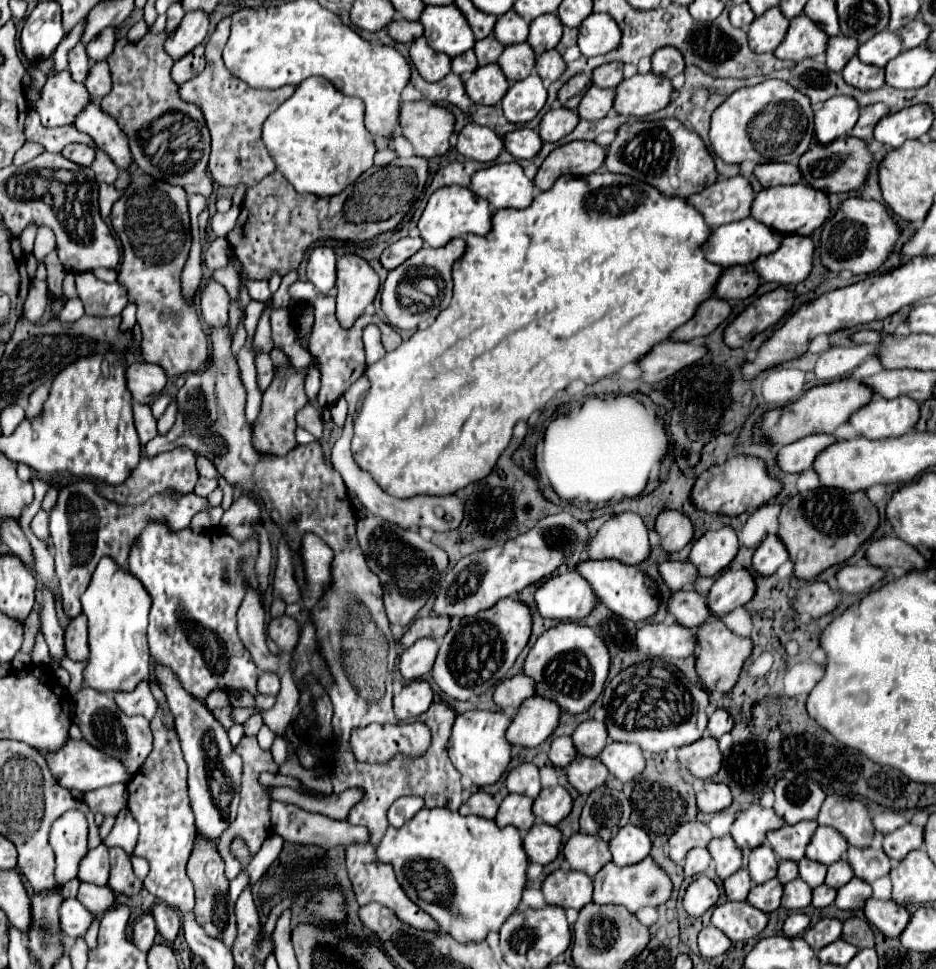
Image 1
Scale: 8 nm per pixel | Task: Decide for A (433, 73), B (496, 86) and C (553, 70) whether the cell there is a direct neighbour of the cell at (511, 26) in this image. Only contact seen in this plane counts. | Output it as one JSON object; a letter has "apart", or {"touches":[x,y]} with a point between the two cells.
{"A":"apart","B":"apart","C":"apart"}

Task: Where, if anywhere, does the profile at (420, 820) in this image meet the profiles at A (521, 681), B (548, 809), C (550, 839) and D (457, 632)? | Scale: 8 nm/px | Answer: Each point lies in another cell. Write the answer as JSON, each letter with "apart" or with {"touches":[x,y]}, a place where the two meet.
{"A":"apart","B":"apart","C":{"touches":[524,850]},"D":"apart"}

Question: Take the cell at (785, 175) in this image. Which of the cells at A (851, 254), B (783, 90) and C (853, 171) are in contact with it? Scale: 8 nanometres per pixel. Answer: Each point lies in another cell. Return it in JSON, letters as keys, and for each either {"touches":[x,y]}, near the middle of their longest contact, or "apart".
{"A":"apart","B":{"touches":[779,161]},"C":{"touches":[801,172]}}

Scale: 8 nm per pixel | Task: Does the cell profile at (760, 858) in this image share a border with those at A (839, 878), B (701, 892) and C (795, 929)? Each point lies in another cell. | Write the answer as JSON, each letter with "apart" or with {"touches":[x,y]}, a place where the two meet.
{"A":"apart","B":"apart","C":"apart"}

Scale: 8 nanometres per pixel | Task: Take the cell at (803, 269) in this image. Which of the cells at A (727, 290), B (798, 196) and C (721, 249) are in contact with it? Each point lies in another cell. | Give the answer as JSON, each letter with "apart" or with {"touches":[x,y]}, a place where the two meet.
{"A":{"touches":[757,272]},"B":{"touches":[797,233]},"C":{"touches":[771,253]}}

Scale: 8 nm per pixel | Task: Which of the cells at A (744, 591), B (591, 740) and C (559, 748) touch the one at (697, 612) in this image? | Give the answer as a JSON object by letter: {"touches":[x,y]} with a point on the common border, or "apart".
{"A":{"touches":[709,607]},"B":"apart","C":"apart"}

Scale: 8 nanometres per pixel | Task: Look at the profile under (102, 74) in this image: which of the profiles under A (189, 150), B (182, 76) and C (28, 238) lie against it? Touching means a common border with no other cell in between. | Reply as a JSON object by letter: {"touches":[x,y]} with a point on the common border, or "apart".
{"A":{"touches":[111,81]},"B":"apart","C":"apart"}

